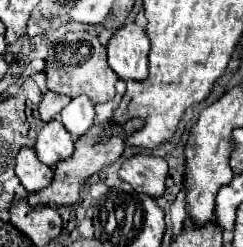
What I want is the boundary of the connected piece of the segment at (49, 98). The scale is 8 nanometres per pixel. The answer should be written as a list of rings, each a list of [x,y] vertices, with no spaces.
[[[46,92],[40,106],[38,106],[38,112],[40,112],[40,120],[46,124],[50,122],[52,118],[58,118],[58,114],[62,112],[62,108],[70,102],[68,96],[58,96],[54,92]]]

